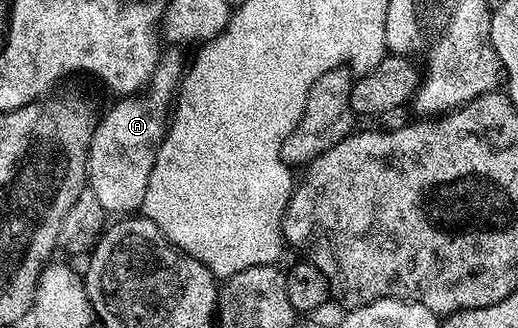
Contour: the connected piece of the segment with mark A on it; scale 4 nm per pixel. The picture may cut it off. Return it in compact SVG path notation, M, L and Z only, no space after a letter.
M165 51L147 88L135 96L117 99L116 105L99 117L88 147L86 184L94 198L102 202L105 213L132 214L143 209L150 170L164 141L164 133L168 131L170 113L185 71L185 61L180 61L179 54Z

